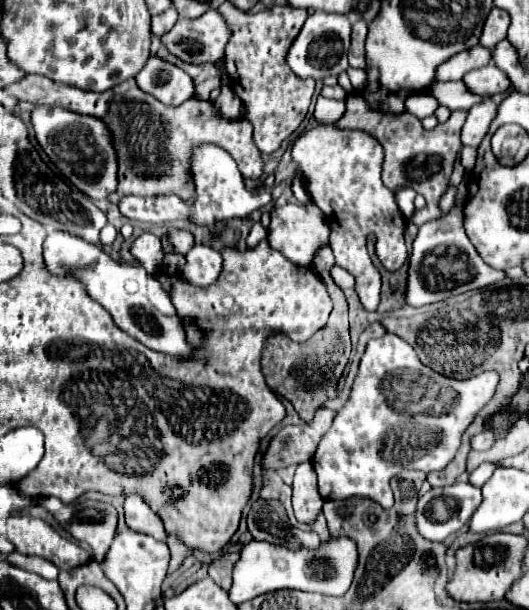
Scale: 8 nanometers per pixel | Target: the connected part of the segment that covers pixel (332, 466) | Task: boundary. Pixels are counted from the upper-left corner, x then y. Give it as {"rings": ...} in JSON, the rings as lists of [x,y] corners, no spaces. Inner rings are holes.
{"rings":[[[385,333],[379,339],[371,339],[361,357],[351,395],[337,411],[331,429],[321,437],[311,459],[319,477],[321,497],[347,499],[363,495],[385,509],[393,507],[389,479],[409,469],[409,461],[417,461],[417,457],[423,461],[417,469],[425,473],[443,469],[455,455],[463,431],[491,399],[495,387],[497,373],[493,371],[467,381],[445,379],[425,367],[401,337]],[[433,447],[453,447],[453,451]]]}

